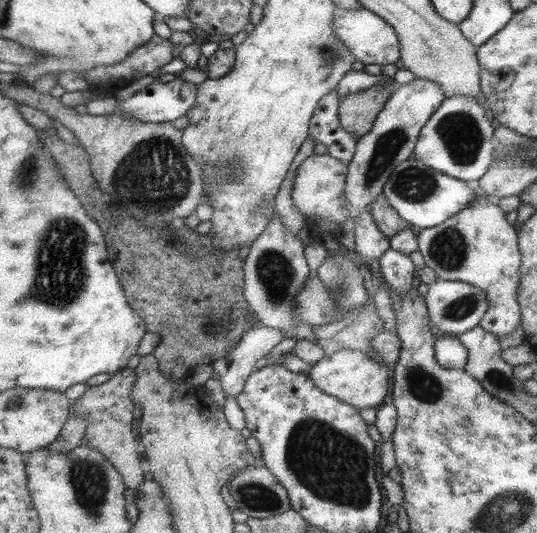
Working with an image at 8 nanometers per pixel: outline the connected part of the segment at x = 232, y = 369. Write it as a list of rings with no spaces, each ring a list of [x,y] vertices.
[[[259,326],[243,334],[239,343],[225,357],[210,366],[217,374],[223,395],[235,397],[241,393],[245,380],[255,370],[257,359],[265,357],[272,347],[283,339],[283,331],[273,327]]]

